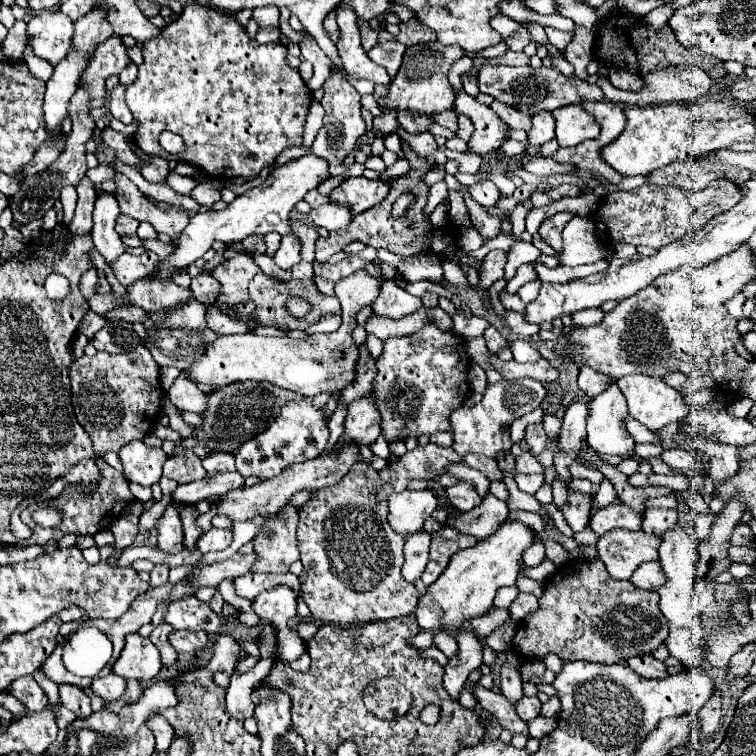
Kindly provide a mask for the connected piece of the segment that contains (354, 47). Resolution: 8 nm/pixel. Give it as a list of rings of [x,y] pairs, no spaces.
[[[339,4],[335,10],[337,10],[337,22],[339,22],[337,50],[339,50],[339,56],[343,60],[347,74],[359,80],[369,80],[373,84],[389,84],[391,78],[387,70],[375,64],[367,56],[367,52],[361,48],[361,34],[359,34],[353,12],[349,12],[345,4]]]

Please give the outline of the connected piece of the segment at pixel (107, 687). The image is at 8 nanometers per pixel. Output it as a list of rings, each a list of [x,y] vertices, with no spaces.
[[[111,672],[105,678],[95,678],[91,682],[91,688],[103,700],[115,700],[115,698],[119,698],[125,692],[125,684],[127,684],[127,680],[123,676],[117,676],[117,674]]]

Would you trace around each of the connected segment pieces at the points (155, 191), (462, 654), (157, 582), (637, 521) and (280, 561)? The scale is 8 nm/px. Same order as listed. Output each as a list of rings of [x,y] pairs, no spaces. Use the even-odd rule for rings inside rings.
[[[115,156],[115,170],[121,172],[121,174],[125,174],[129,180],[133,180],[133,182],[137,184],[137,188],[139,188],[147,198],[151,198],[151,200],[155,200],[155,202],[161,202],[161,204],[167,204],[167,206],[175,206],[175,208],[183,208],[183,210],[187,210],[189,214],[197,214],[199,208],[201,208],[191,196],[183,196],[183,194],[171,190],[171,188],[165,186],[165,184],[149,184],[149,182],[135,170],[135,166],[129,166],[129,164],[121,162],[119,156]]]
[[[461,632],[457,636],[457,644],[459,652],[449,660],[443,676],[443,686],[453,700],[459,700],[467,676],[481,666],[481,650],[483,650],[483,644],[471,632]]]
[[[157,564],[153,570],[151,570],[151,580],[149,580],[149,586],[161,586],[167,582],[167,574],[169,574],[169,566],[167,564]]]
[[[609,504],[597,512],[591,514],[591,520],[589,520],[589,528],[597,534],[597,536],[603,536],[605,532],[609,530],[615,530],[615,528],[625,528],[625,530],[639,530],[641,528],[641,516],[633,510],[629,510],[625,504]]]
[[[287,506],[279,520],[265,524],[263,530],[257,534],[257,538],[253,540],[255,552],[259,554],[253,572],[273,572],[273,574],[289,572],[289,566],[295,560],[299,560],[295,530],[297,530],[295,506]],[[267,532],[271,532],[273,536],[267,538],[265,536]]]

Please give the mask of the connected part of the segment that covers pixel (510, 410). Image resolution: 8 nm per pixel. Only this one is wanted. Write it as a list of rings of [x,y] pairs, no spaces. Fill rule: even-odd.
[[[521,378],[515,382],[501,380],[495,384],[487,384],[483,400],[477,406],[473,406],[473,408],[461,406],[451,412],[449,420],[451,420],[451,428],[453,428],[453,436],[455,436],[453,450],[459,456],[473,452],[473,454],[485,454],[489,458],[495,458],[499,452],[509,450],[513,446],[513,442],[511,442],[509,434],[501,430],[501,426],[511,424],[515,418],[535,410],[543,402],[545,394],[547,394],[545,386],[533,378]]]

